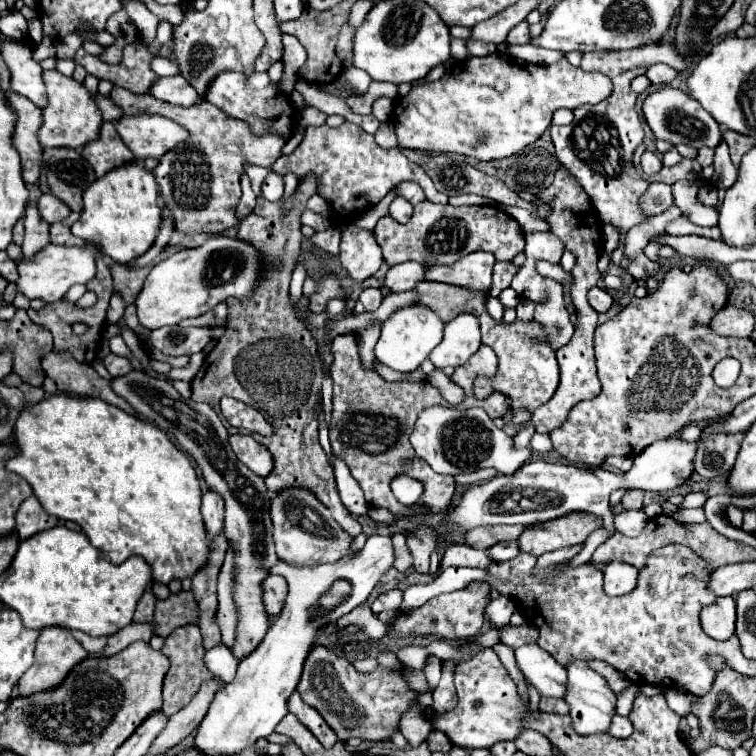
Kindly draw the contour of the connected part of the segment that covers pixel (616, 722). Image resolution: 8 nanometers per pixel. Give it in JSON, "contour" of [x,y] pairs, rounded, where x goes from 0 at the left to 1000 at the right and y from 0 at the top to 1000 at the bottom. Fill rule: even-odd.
{"contour":[[[811,946],[808,951],[808,962],[806,962],[806,972],[808,975],[816,975],[816,978],[824,978],[824,975],[832,975],[835,972],[835,954],[829,948],[821,948],[821,946]]]}

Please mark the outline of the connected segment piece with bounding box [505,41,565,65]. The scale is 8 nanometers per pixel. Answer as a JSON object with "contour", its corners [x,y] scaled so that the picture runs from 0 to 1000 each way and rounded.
{"contour":[[[668,54],[668,65],[671,65],[671,70],[676,75],[692,78],[692,81],[700,81],[700,83],[710,83],[710,86],[729,86],[729,83],[747,75],[742,67],[729,67],[729,65],[718,65],[718,62],[713,65],[713,62],[702,60],[702,57],[697,57],[697,60],[676,60],[676,57]]]}

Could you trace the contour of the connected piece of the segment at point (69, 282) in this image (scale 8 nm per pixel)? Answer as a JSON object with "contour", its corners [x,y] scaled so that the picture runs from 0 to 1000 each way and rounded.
{"contour":[[[65,321],[41,343],[30,340],[22,348],[22,358],[25,358],[25,369],[20,372],[22,385],[30,388],[36,396],[54,396],[60,401],[78,398],[91,380],[97,380],[99,374],[115,374],[118,369],[126,366],[126,358],[128,358],[126,343],[131,337],[134,332],[126,329],[123,324],[115,324],[112,329],[107,329],[107,327],[86,327],[86,324]]]}

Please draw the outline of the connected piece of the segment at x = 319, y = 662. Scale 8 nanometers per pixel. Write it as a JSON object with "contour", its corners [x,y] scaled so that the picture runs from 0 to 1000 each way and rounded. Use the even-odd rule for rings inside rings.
{"contour":[[[417,853],[403,874],[398,901],[393,906],[398,925],[422,940],[438,959],[448,980],[475,975],[480,980],[515,980],[528,964],[528,951],[552,930],[552,914],[541,909],[533,885],[512,885],[499,880],[491,890],[472,888],[456,869],[443,866],[427,853]]]}

